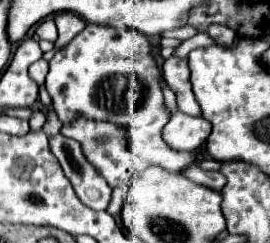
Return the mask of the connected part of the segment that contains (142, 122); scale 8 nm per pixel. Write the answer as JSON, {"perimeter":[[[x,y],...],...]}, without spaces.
{"perimeter":[[[85,26],[61,52],[49,60],[49,74],[45,80],[47,92],[53,100],[53,108],[61,122],[73,120],[79,112],[91,120],[109,120],[115,124],[123,124],[129,136],[131,150],[141,156],[145,162],[165,168],[167,172],[181,172],[199,160],[199,152],[179,152],[165,144],[161,130],[165,126],[165,114],[159,112],[159,102],[163,102],[163,94],[159,88],[161,70],[157,68],[151,56],[149,40],[137,30],[117,30],[111,26]]]}

